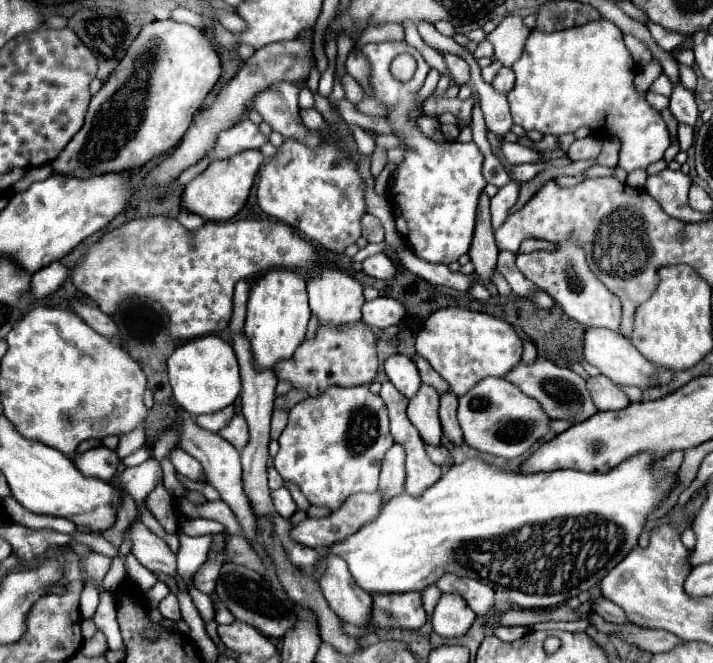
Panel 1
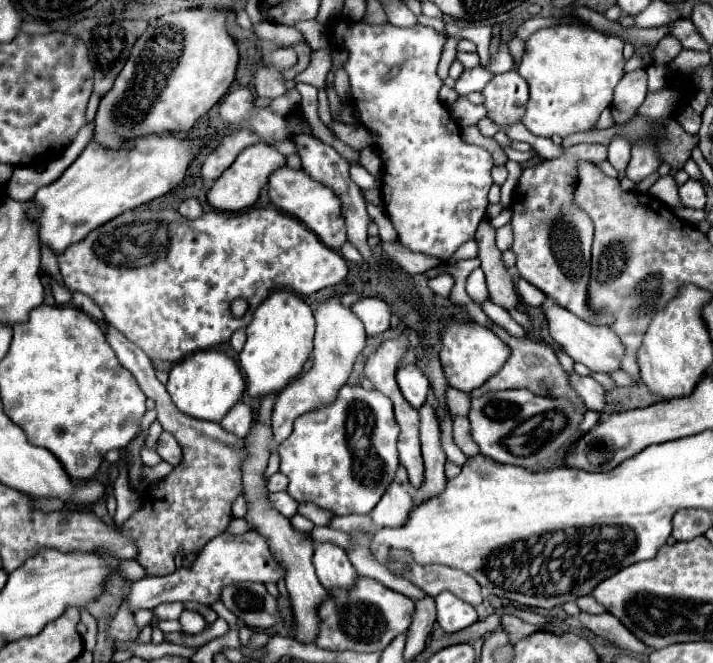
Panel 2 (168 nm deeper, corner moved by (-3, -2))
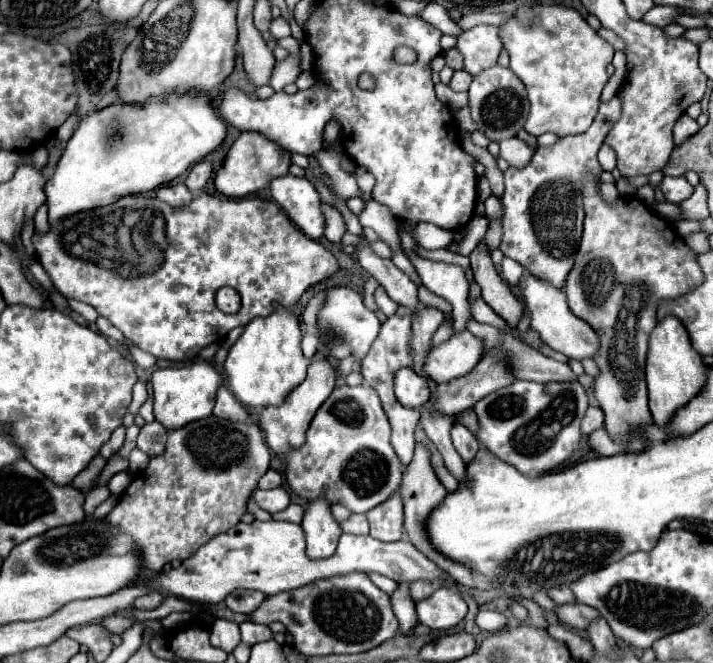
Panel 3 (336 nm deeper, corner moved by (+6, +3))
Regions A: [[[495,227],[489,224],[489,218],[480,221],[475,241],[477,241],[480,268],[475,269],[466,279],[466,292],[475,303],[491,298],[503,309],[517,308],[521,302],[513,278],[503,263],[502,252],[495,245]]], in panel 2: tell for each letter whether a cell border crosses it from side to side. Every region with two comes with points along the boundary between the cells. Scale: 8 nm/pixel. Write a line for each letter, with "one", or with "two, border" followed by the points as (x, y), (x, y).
A: two, border (480, 268), (484, 275), (489, 297)

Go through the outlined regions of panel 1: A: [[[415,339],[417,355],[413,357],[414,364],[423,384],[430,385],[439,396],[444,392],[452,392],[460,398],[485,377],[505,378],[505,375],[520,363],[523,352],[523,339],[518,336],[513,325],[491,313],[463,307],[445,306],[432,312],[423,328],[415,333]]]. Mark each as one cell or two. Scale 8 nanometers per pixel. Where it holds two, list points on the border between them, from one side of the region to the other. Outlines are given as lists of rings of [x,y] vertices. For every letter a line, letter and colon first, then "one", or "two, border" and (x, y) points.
A: two, border (416, 355), (421, 356), (444, 379), (451, 391)

